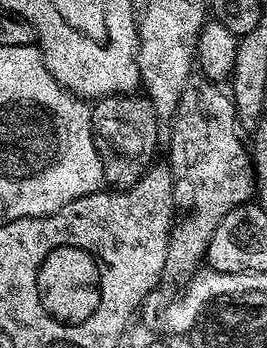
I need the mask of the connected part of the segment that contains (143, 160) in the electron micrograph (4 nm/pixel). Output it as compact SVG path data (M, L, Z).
M144 94L100 97L92 105L89 121L93 127L95 150L103 166L104 183L113 190L135 186L154 163L153 151L157 148L159 121L149 97Z

